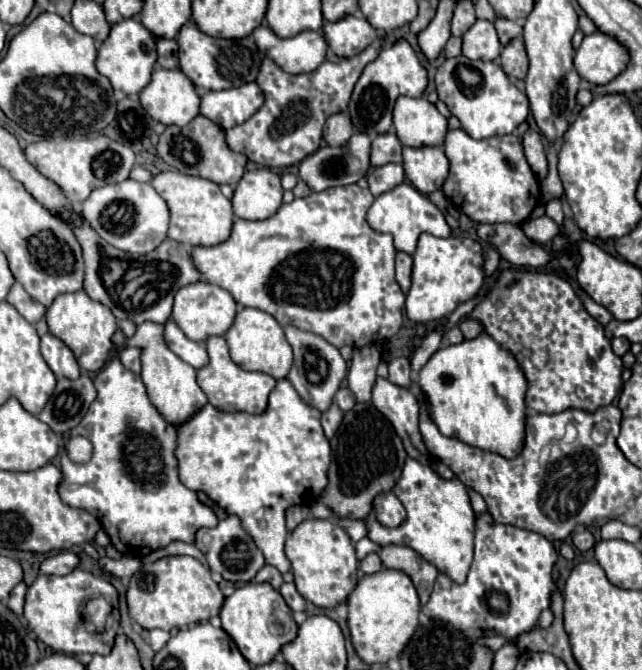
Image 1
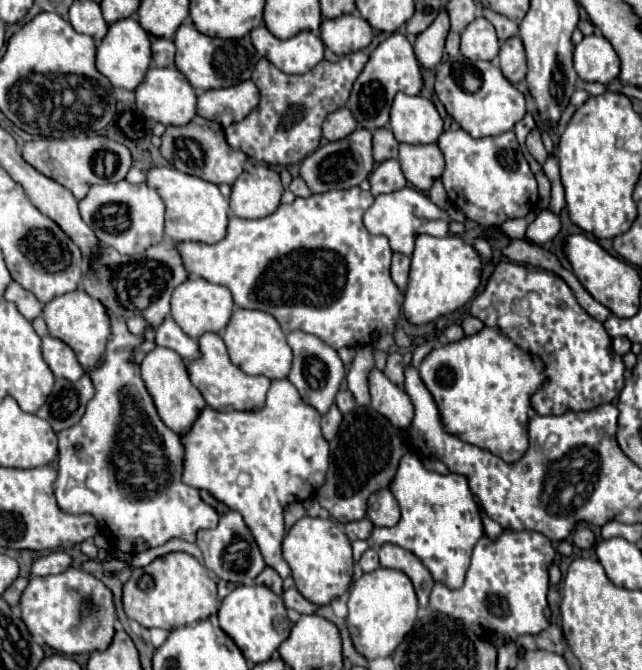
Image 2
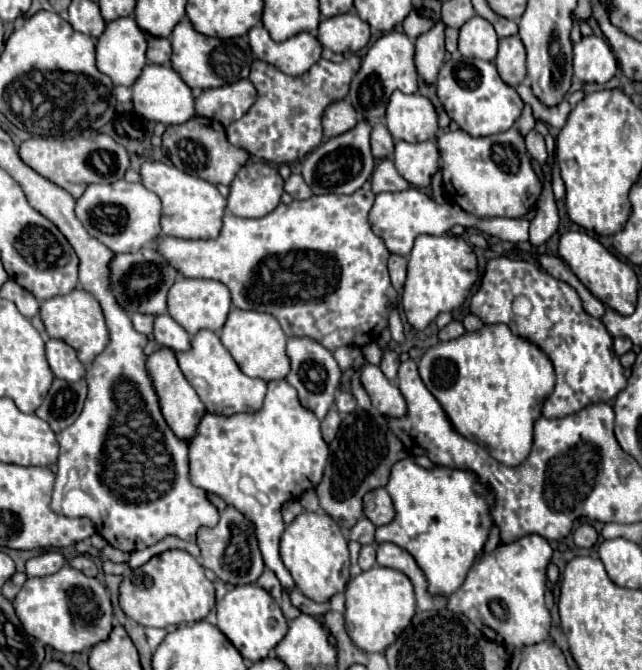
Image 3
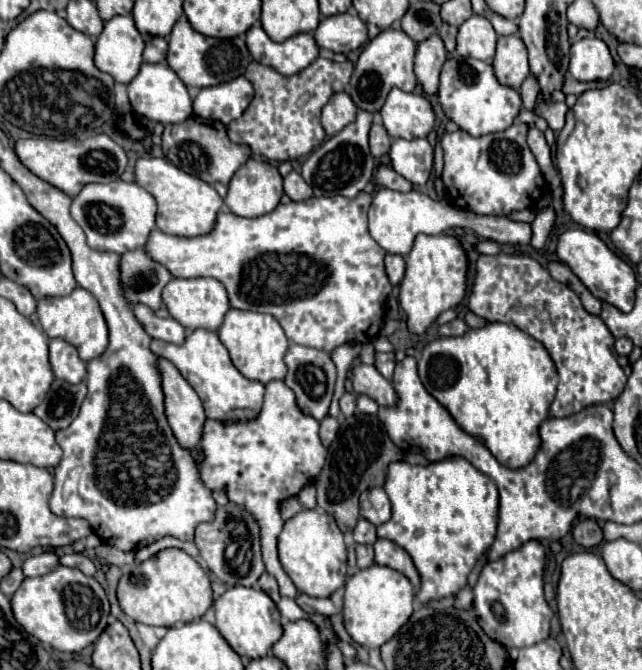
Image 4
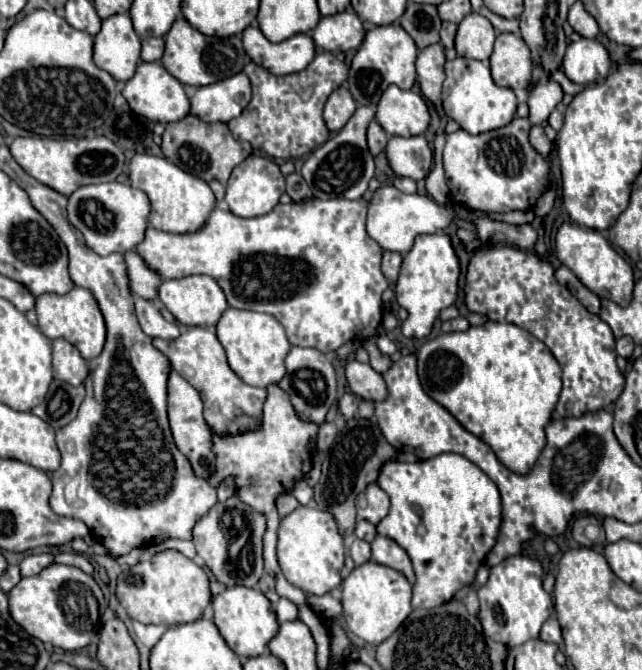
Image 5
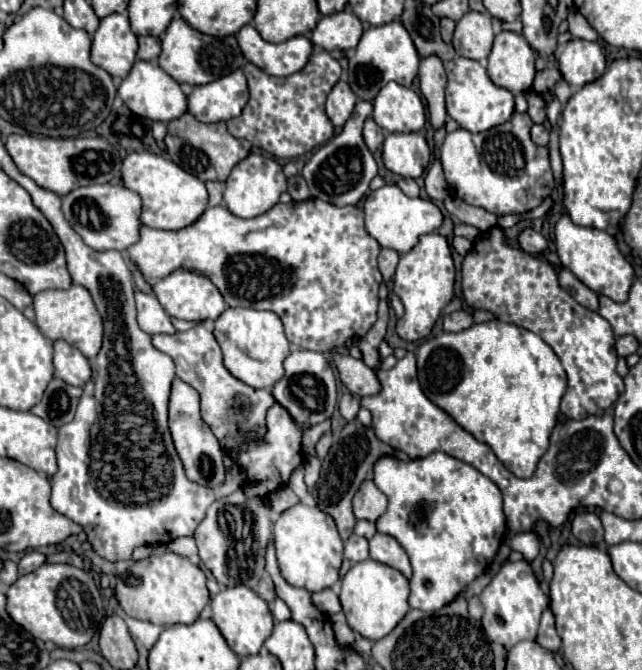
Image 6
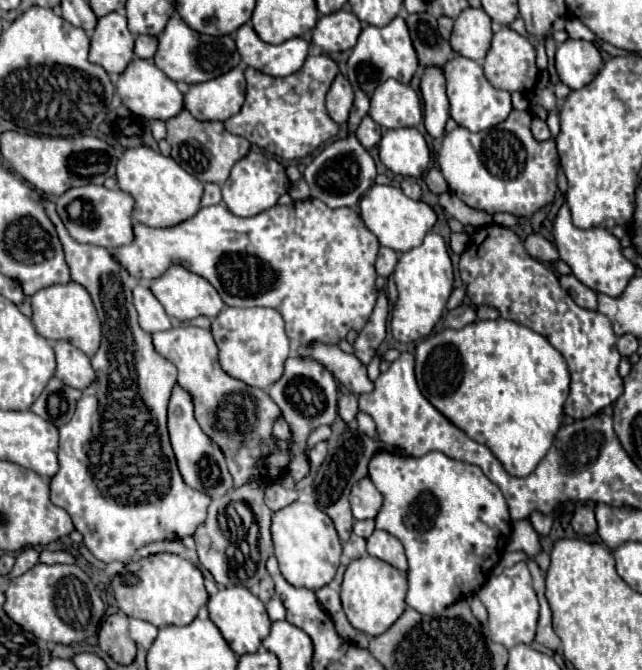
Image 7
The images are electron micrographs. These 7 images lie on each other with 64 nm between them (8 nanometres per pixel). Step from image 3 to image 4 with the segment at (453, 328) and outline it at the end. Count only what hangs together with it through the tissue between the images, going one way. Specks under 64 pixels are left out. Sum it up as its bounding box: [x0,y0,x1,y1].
[440,318,468,336]

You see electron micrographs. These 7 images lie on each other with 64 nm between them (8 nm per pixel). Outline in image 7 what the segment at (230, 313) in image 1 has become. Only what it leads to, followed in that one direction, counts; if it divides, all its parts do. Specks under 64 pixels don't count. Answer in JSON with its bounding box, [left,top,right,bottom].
[150,264,224,322]

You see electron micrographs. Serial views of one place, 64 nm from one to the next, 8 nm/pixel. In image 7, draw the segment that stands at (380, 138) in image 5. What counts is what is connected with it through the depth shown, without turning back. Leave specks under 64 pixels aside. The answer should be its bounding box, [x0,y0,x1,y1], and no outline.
[356,116,384,148]

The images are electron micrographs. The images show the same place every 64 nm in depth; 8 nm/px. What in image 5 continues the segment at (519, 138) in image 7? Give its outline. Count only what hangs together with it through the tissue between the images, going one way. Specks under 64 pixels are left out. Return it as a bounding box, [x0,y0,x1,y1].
[444,116,550,212]

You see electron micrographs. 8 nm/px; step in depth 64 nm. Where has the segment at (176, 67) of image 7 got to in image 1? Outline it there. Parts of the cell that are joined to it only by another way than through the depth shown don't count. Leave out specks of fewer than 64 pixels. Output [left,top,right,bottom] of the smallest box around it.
[176,20,260,90]

